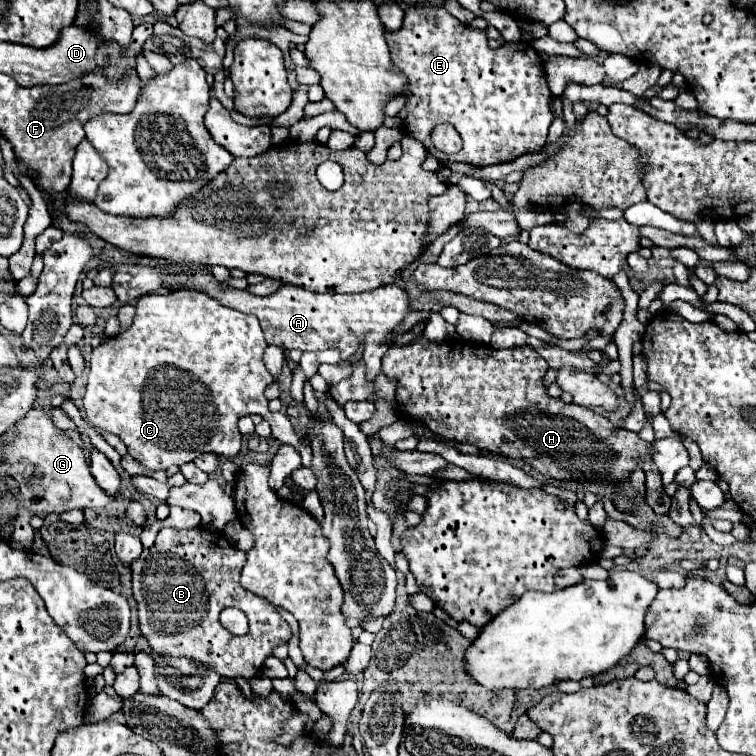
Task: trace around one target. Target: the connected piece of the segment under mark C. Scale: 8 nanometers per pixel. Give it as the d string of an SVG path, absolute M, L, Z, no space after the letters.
M176 290L142 296L136 302L132 326L92 350L90 376L84 394L86 420L96 428L120 436L128 454L152 472L192 462L204 452L236 456L242 448L238 420L250 414L260 414L268 420L273 438L298 448L300 438L288 416L268 410L264 388L272 384L274 378L262 362L266 346L260 322L254 315L226 308L202 292Z

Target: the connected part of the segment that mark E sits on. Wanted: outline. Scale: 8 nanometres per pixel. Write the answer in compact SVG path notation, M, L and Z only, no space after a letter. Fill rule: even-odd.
M432 6L408 8L404 14L402 28L398 32L386 30L384 38L390 48L392 64L408 78L408 84L402 90L402 96L406 96L406 104L398 114L402 118L402 132L422 142L424 148L438 160L448 158L450 162L490 166L490 164L512 162L518 156L540 150L546 144L548 128L554 120L554 114L550 110L552 94L546 84L542 58L532 48L532 44L520 40L514 44L504 44L500 48L490 48L484 30L468 28L466 24L456 20L446 8L432 8ZM442 122L452 124L460 134L464 148L458 154L446 156L440 150L436 150L434 144L428 144L432 128Z

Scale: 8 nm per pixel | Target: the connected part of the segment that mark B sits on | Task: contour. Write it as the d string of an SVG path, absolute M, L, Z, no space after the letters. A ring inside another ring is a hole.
M162 528L156 544L134 562L132 586L138 602L140 632L152 650L164 656L186 656L204 662L222 678L252 678L258 674L264 658L272 650L290 640L290 626L266 600L242 590L240 572L246 554L234 546L224 534L210 530L174 530ZM224 608L238 608L246 614L250 628L246 636L230 634L218 620Z

